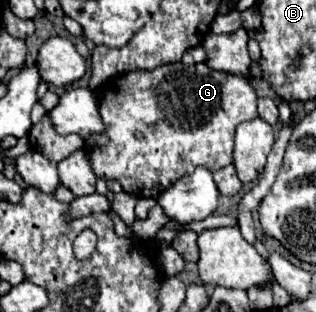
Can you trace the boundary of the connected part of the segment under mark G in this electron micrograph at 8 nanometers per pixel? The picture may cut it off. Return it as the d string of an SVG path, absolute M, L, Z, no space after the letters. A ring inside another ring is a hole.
M182 62L164 64L154 70L134 70L116 76L96 90L98 112L106 126L100 134L90 134L84 142L84 150L98 178L118 180L124 192L136 198L158 198L184 174L194 172L196 166L204 166L216 172L232 162L234 128L240 122L254 120L256 114L256 92L246 78L216 72L206 64L186 66Z

